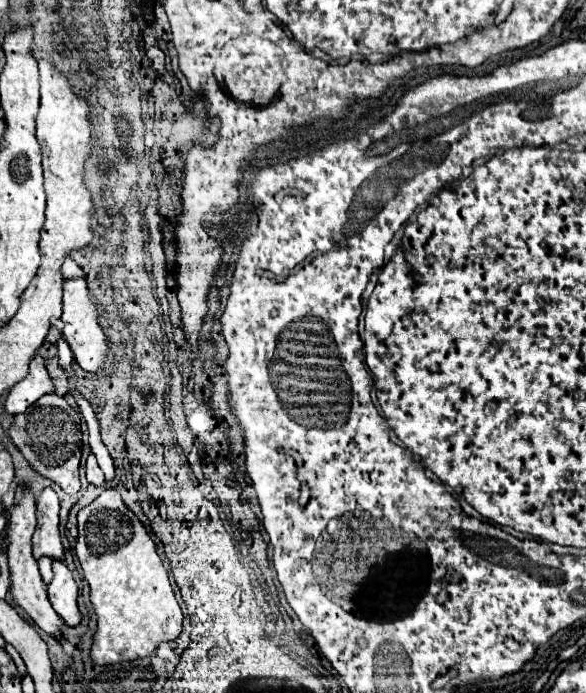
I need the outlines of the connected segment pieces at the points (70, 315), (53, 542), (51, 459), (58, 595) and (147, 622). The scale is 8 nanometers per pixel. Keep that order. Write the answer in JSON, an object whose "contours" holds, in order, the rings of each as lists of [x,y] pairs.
{"contours":[[[[67,279],[65,291],[63,291],[63,315],[61,315],[61,321],[65,323],[63,337],[69,343],[75,355],[75,361],[81,365],[81,369],[93,375],[103,375],[103,365],[109,351],[109,339],[99,325],[99,317],[101,313],[89,295],[87,283],[83,279]]],[[[43,489],[37,501],[37,531],[33,535],[33,557],[49,557],[53,561],[63,561],[65,551],[59,533],[59,499],[53,489]]],[[[49,393],[41,397],[29,411],[15,415],[15,421],[9,429],[9,437],[23,453],[33,471],[45,479],[57,483],[65,493],[75,495],[81,489],[79,481],[79,461],[81,461],[81,415],[75,411],[61,395]]],[[[53,563],[53,581],[47,587],[49,593],[49,601],[53,605],[53,609],[59,613],[59,617],[65,621],[65,625],[69,627],[77,627],[81,623],[81,611],[77,605],[77,597],[79,597],[79,589],[77,583],[73,579],[73,573],[67,569],[65,563]]],[[[115,489],[103,491],[93,503],[85,505],[79,511],[79,537],[75,553],[83,567],[85,579],[89,581],[91,603],[99,617],[91,651],[97,665],[113,665],[147,657],[157,649],[161,641],[175,641],[179,637],[183,629],[183,611],[175,599],[167,569],[163,567],[163,559],[157,553],[157,545],[139,517],[123,503],[121,495]]]]}

